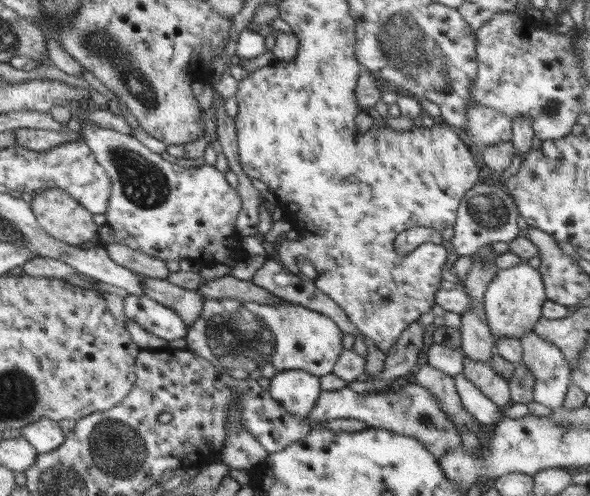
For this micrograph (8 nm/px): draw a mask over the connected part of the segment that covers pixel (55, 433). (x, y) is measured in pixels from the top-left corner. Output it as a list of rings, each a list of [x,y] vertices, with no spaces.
[[[41,418],[21,428],[22,437],[39,454],[54,450],[64,442],[65,436],[58,421]]]

